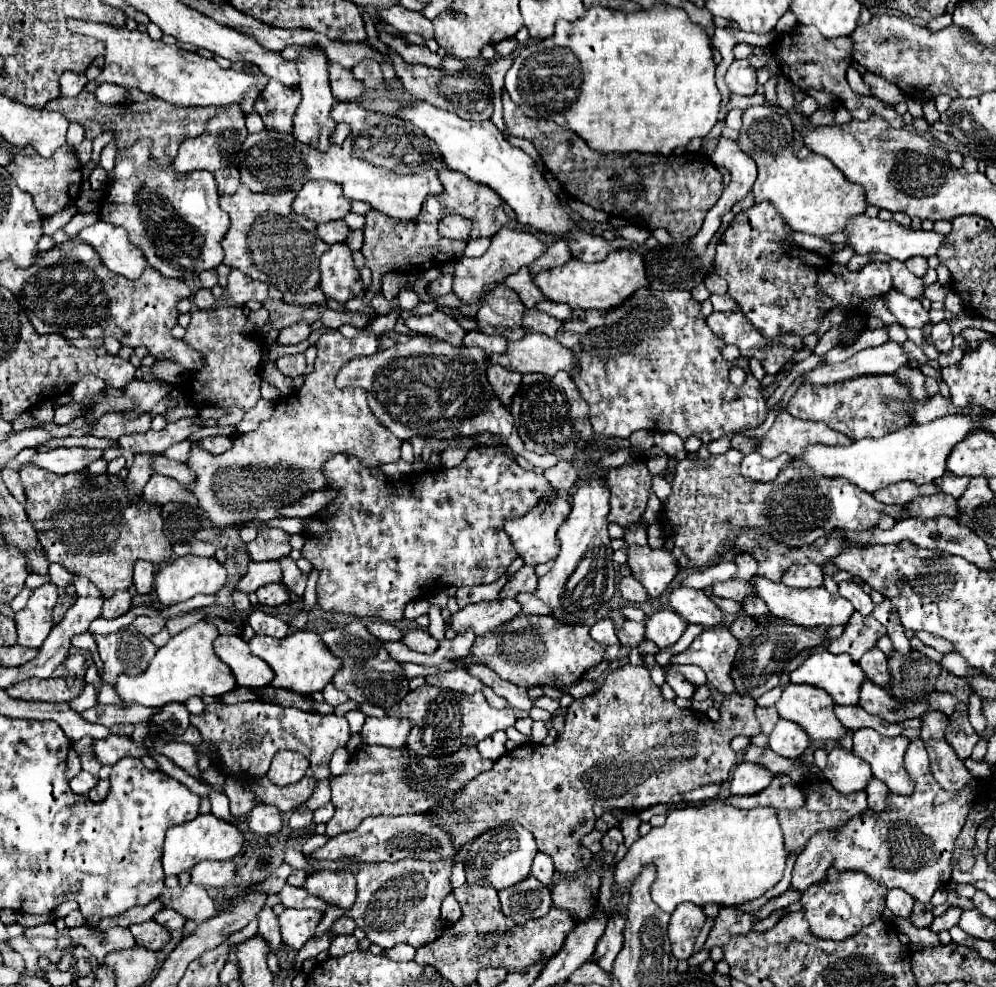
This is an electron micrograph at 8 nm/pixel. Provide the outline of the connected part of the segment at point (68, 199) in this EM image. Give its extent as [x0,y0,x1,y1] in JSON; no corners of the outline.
[9,146,81,218]

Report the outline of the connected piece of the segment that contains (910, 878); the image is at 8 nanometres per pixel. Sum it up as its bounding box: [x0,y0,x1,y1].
[791,738,975,904]

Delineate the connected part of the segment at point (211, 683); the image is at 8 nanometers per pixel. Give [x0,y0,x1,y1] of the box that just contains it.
[115,620,237,706]

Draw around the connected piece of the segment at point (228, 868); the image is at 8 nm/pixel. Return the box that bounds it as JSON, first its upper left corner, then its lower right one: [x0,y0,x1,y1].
[191,860,235,886]

